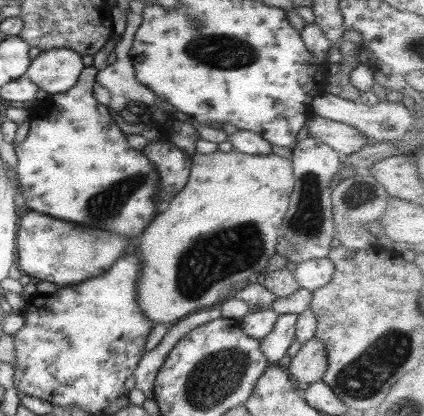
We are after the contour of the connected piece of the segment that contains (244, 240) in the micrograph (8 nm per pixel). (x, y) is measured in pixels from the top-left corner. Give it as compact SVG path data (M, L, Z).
M213 152L213 154L198 154L191 156L192 164L190 175L185 189L181 190L173 201L158 212L157 216L151 220L139 238L139 255L141 260L140 279L138 280L138 303L141 310L154 322L161 324L181 320L183 317L205 311L213 306L221 305L227 301L227 296L231 294L235 284L247 280L252 274L263 275L267 271L268 261L276 253L274 246L277 242L279 227L285 218L290 197L294 190L294 168L287 158L281 158L273 153L265 156L253 156L253 154L242 154L239 152Z

